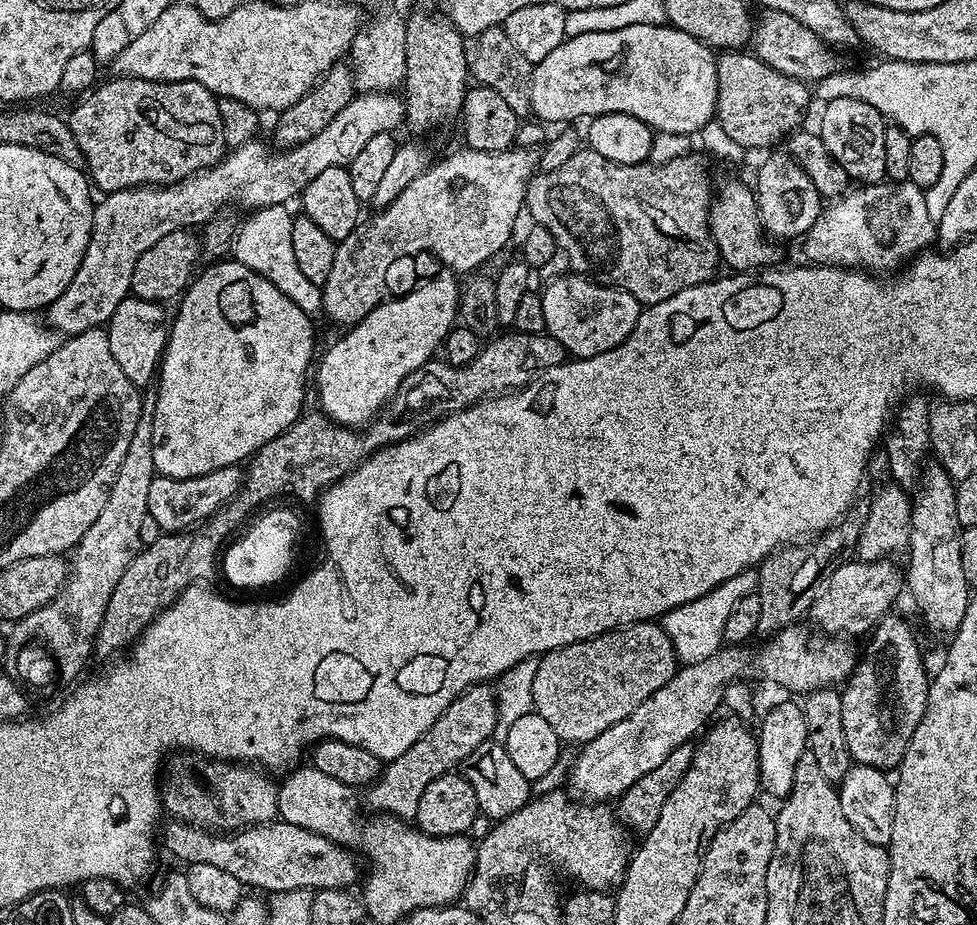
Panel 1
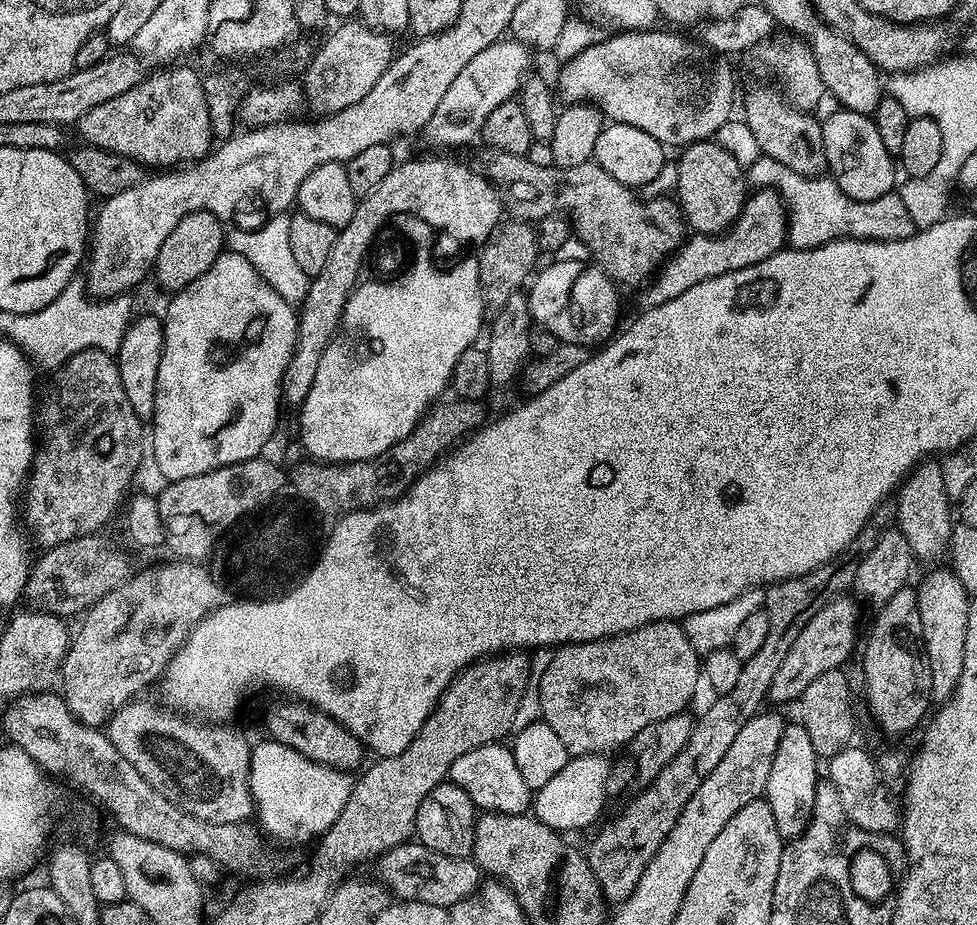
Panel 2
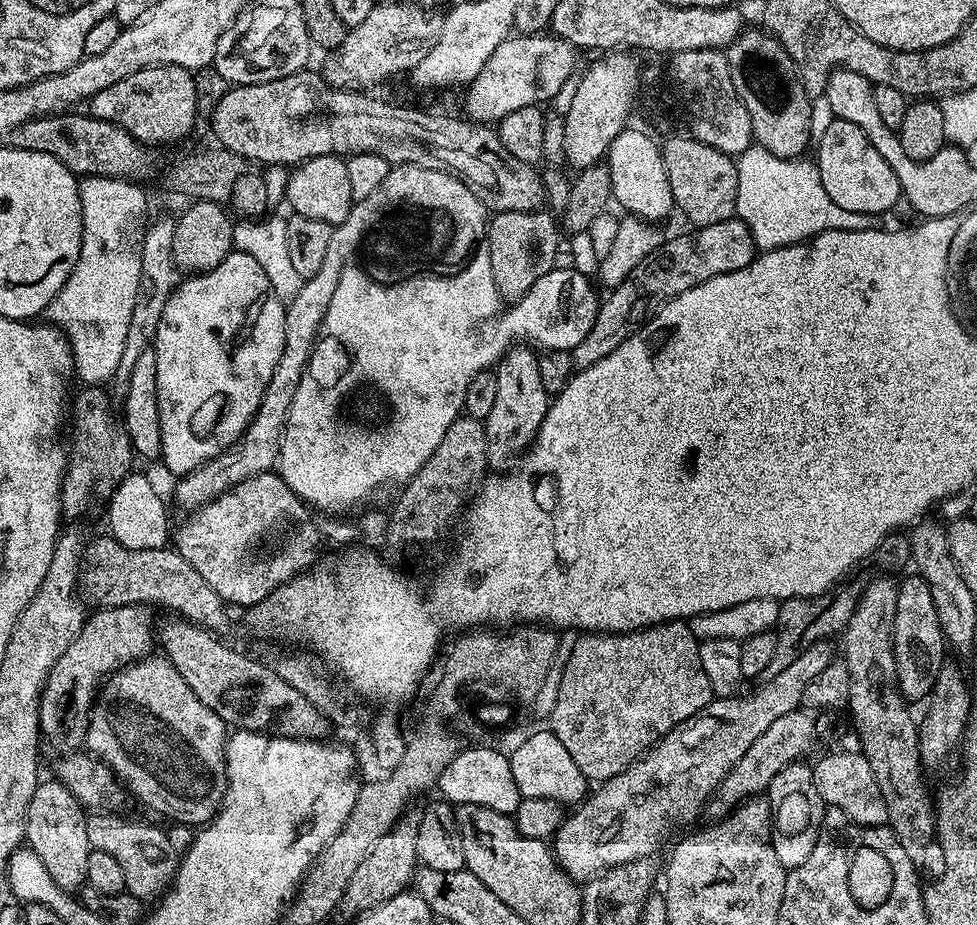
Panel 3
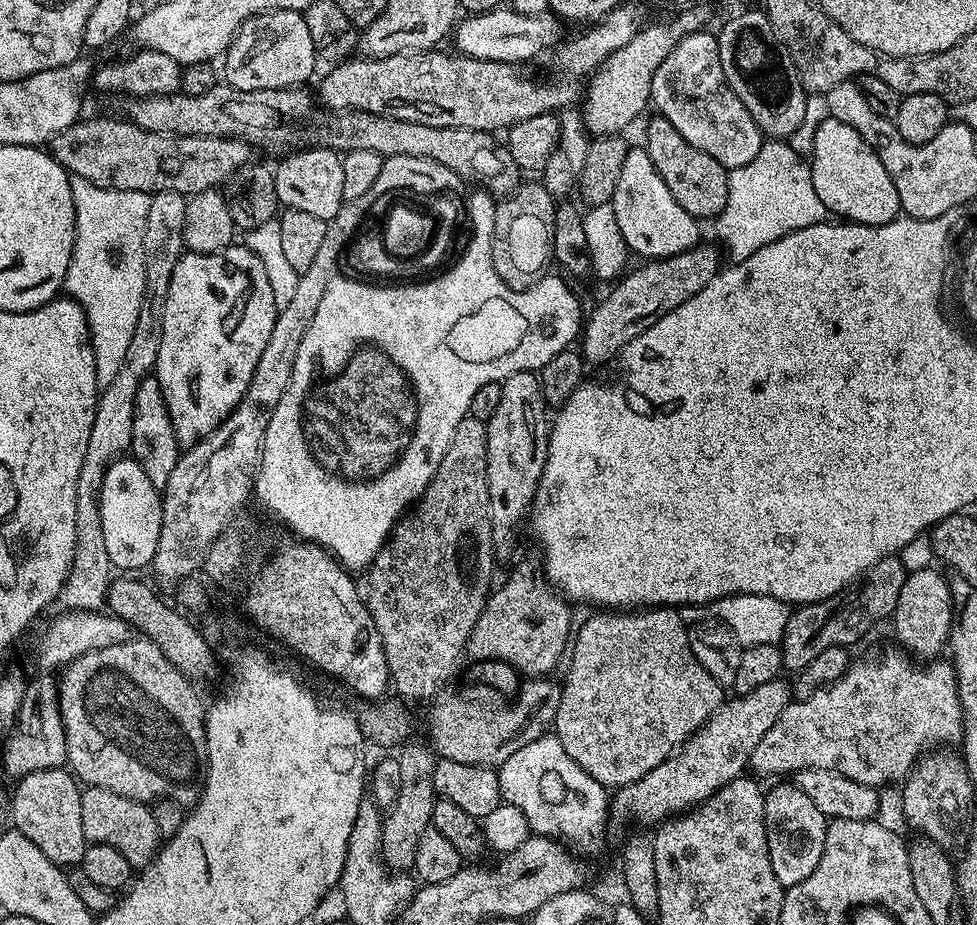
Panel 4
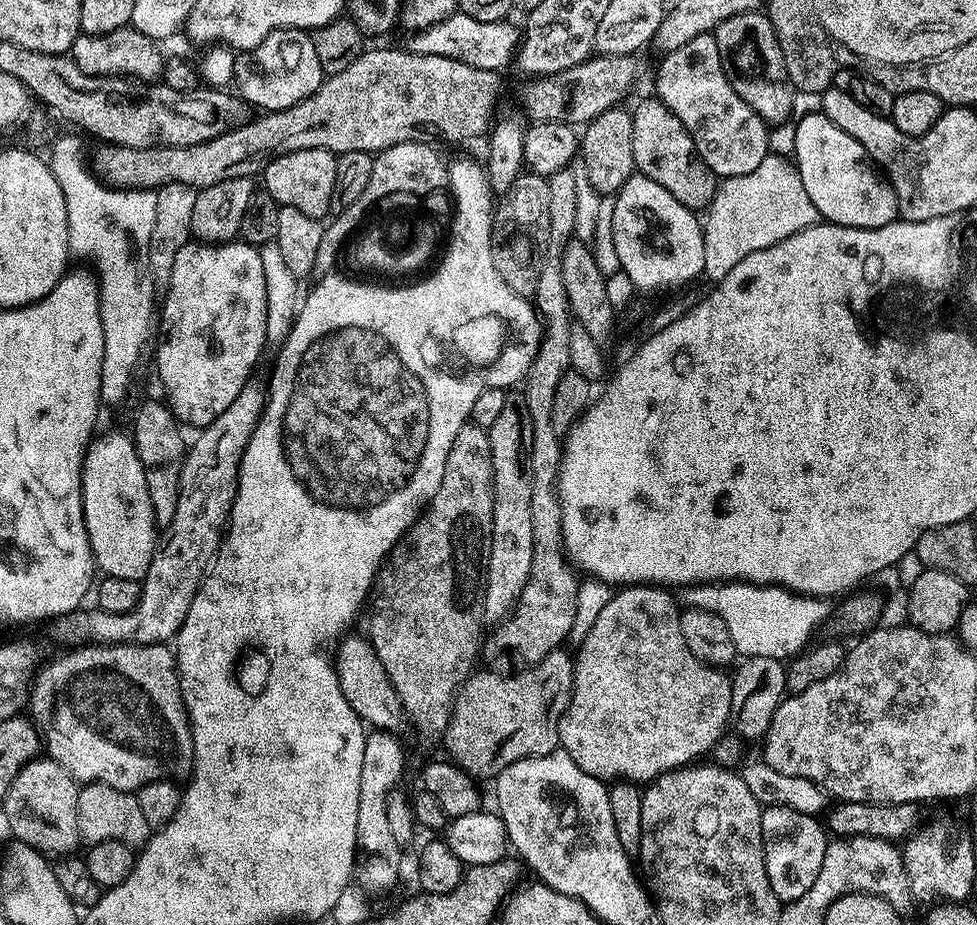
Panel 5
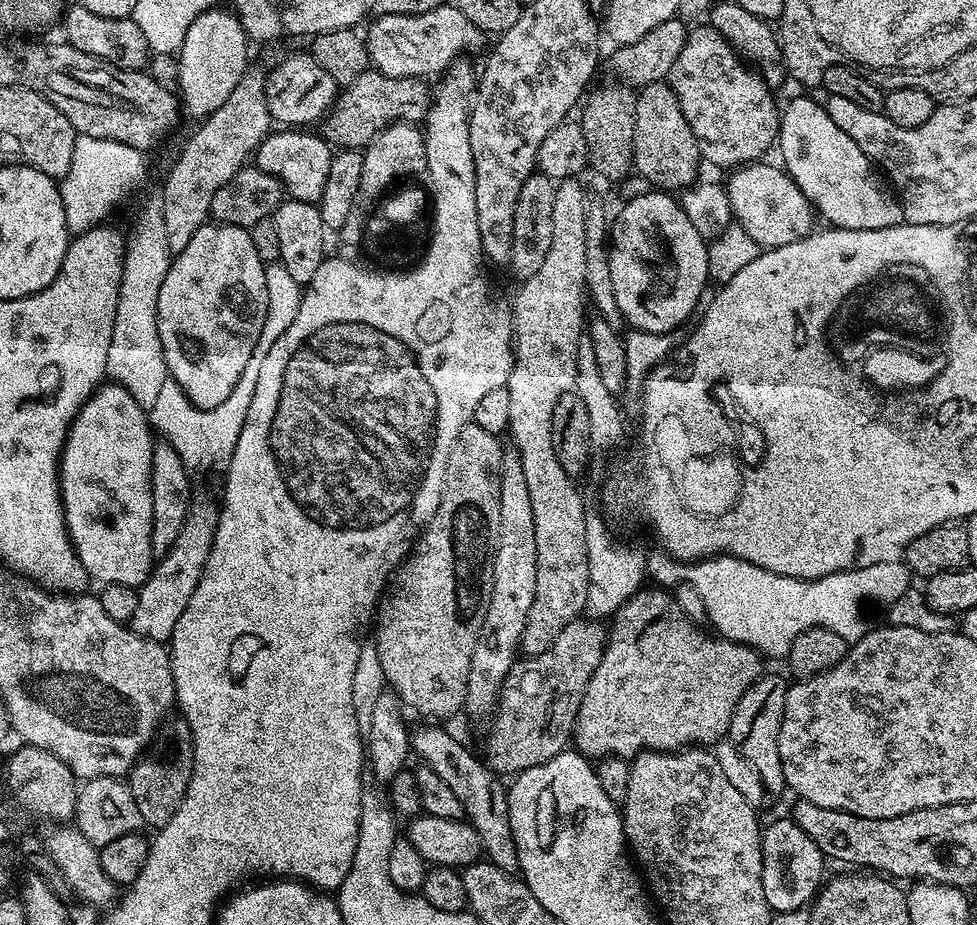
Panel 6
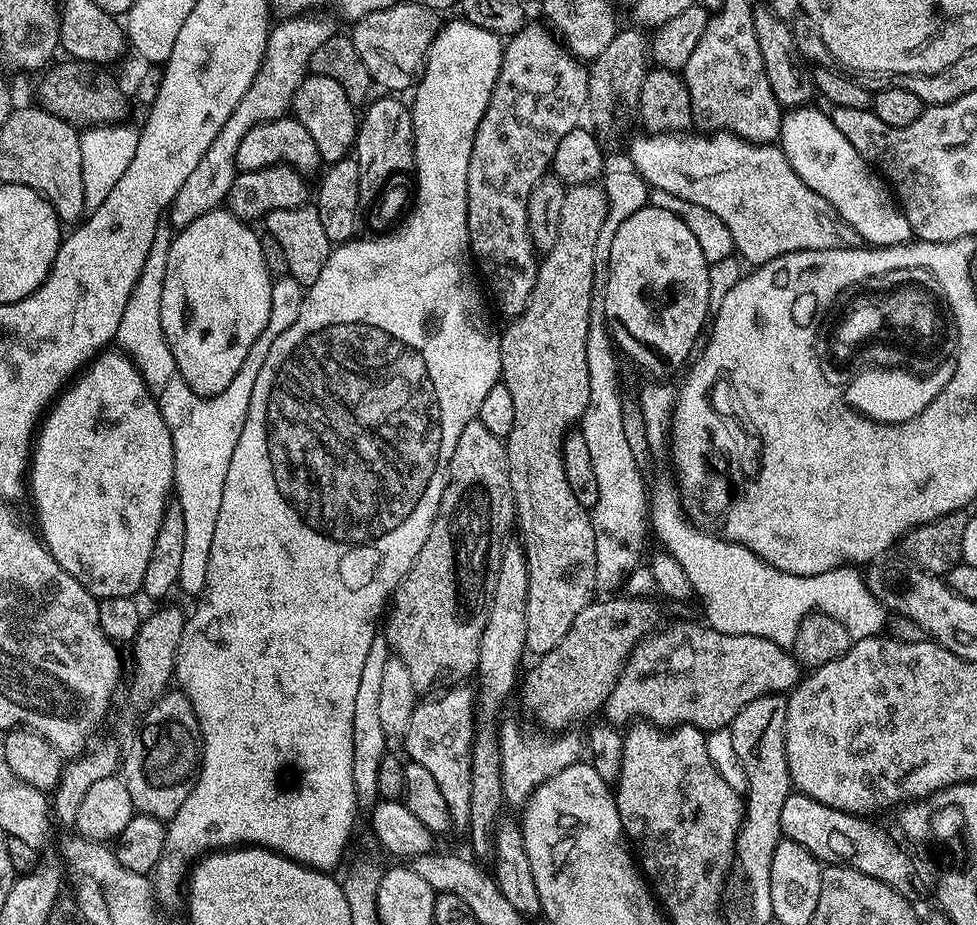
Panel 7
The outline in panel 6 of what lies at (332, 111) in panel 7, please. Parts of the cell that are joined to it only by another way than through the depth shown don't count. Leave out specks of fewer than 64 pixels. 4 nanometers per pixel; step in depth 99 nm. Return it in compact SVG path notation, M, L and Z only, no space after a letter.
M307 51L288 56L267 77L266 106L273 121L280 126L312 126L319 121L332 106L338 95L338 85L322 66Z

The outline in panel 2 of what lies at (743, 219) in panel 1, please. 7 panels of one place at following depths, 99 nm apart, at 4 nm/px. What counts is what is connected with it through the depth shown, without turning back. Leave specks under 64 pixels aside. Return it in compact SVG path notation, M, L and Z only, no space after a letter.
M712 138L689 144L681 152L680 160L675 161L678 182L674 196L687 227L708 236L728 231L745 204L746 169Z

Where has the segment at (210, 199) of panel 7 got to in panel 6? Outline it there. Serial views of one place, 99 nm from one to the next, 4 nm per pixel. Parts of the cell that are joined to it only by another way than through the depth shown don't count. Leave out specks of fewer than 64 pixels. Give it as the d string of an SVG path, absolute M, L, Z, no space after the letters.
M256 66L248 67L238 78L230 98L218 106L218 110L203 117L200 129L189 138L180 152L180 157L172 164L164 189L158 193L162 210L162 226L166 228L166 246L169 253L186 250L186 242L209 219L210 202L214 194L234 178L238 169L245 167L244 160L253 155L264 137L269 135L274 121L266 106L266 72Z

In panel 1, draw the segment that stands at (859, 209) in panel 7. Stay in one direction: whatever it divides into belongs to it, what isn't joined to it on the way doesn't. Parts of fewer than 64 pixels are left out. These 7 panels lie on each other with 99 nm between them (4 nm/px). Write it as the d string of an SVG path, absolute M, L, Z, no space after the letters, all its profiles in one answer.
M831 98L820 116L818 135L826 150L846 170L846 174L861 185L879 184L885 179L886 150L884 129L886 121L874 106L858 98Z

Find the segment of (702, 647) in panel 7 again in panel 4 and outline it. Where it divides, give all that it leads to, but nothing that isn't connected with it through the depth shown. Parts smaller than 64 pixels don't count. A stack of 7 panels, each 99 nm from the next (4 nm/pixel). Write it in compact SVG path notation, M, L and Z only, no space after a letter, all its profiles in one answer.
M672 606L600 610L575 629L566 660L568 673L562 679L554 734L562 742L562 750L605 788L622 788L650 774L654 766L694 736L724 703L725 689L694 658L688 630L689 625Z

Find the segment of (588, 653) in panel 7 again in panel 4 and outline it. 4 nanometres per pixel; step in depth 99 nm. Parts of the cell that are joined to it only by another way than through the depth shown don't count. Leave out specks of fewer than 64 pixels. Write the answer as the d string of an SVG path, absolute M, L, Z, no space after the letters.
M528 678L523 683L512 701L488 684L441 688L430 701L432 713L428 716L427 739L433 753L441 760L462 762L466 766L496 768L514 750L522 750L522 746L549 735L556 723L561 685L552 678Z

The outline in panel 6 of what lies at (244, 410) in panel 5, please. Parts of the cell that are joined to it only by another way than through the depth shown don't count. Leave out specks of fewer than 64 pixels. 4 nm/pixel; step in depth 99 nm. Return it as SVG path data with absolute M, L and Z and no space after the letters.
M193 499L192 508L182 526L182 534L178 534L178 542L174 542L171 550L155 561L151 576L138 589L134 607L130 612L132 631L142 638L171 641L174 625L178 618L182 618L182 610L186 610L186 602L190 602L190 597L194 595L194 590L202 578L202 570L212 549L219 521L220 513L215 503L212 505L208 500Z

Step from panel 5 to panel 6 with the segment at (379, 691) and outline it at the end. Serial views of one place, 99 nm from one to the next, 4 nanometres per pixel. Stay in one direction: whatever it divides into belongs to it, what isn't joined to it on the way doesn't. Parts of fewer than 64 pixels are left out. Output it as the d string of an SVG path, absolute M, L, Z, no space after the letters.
M420 722L420 724L411 729L410 732L410 748L413 753L416 752L421 756L423 767L434 770L434 774L438 774L438 778L442 778L442 782L446 782L446 786L450 786L450 790L454 790L454 794L458 797L458 802L462 802L462 810L466 817L467 823L472 825L473 830L478 834L480 846L483 855L488 863L498 866L498 870L512 874L519 869L518 854L516 853L516 843L514 842L514 830L510 830L510 814L508 813L508 793L505 785L500 785L501 777L488 767L487 763L479 755L475 756L466 745L460 740L455 740L450 733L444 729L444 726L436 726L440 728L431 728L431 723Z

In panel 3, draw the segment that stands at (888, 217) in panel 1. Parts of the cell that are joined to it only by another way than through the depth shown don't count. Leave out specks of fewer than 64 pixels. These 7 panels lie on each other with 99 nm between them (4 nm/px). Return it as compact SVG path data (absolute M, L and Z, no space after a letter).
M753 143L735 157L738 170L736 216L747 226L755 245L762 250L804 243L830 229L862 230L874 226L874 218L838 206L822 186L822 174L812 158L780 158L761 144Z

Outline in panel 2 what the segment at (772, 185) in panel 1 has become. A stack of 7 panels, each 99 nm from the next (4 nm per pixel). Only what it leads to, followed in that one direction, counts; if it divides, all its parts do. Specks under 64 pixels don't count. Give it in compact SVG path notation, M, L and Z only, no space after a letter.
M756 190L745 199L735 223L728 231L715 236L695 233L687 237L683 244L657 269L656 275L643 287L643 307L656 308L680 297L692 286L701 284L712 277L724 273L746 269L758 262L764 262L774 253L783 251L787 243L788 218L785 202L774 190Z

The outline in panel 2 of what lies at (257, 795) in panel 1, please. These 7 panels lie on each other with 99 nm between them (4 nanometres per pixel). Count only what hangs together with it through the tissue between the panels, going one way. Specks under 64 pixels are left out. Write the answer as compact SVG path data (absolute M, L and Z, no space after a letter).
M133 698L128 701L127 704L123 704L117 712L112 715L112 719L108 721L106 725L106 731L108 737L110 738L110 742L114 742L114 746L118 750L118 754L125 760L126 762L130 762L130 766L134 766L134 770L138 770L138 774L142 774L142 778L146 778L146 782L150 782L150 786L154 786L154 790L158 790L158 794L162 794L162 798L166 798L170 802L174 802L174 806L178 806L184 812L191 812L200 817L201 820L209 820L210 822L214 822L215 824L243 824L245 821L249 819L253 815L254 805L252 802L252 791L250 790L250 782L248 781L248 775L250 774L250 762L252 761L252 750L253 745L251 743L248 744L248 740L243 736L240 732L235 732L234 729L228 728L232 726L225 726L220 722L201 722L196 718L189 718L187 715L181 714L175 710L169 710L167 707L161 706L159 708L158 705L155 704L152 700L144 700L145 698Z

